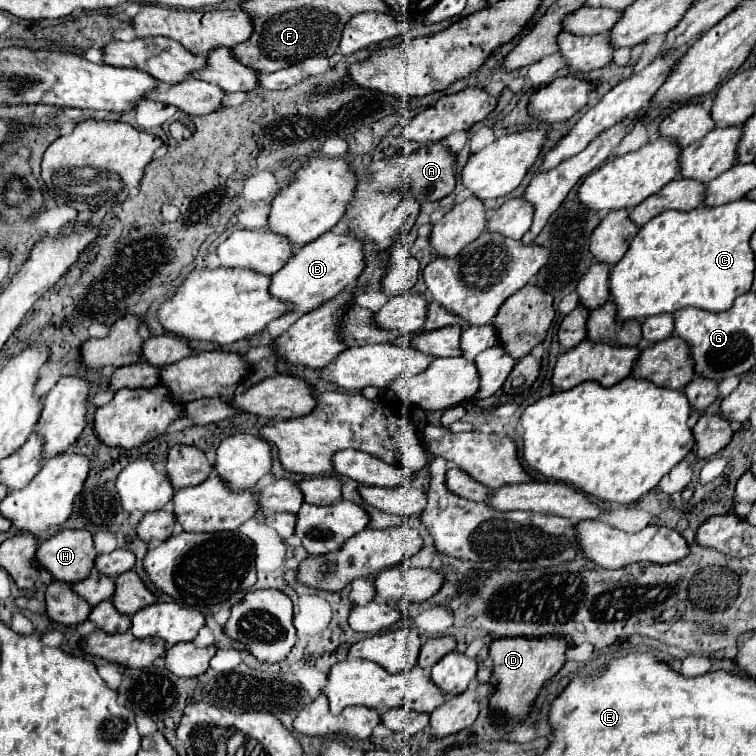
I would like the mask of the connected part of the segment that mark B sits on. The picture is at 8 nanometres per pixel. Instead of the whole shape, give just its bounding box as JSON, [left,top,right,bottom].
[271,230,363,312]

